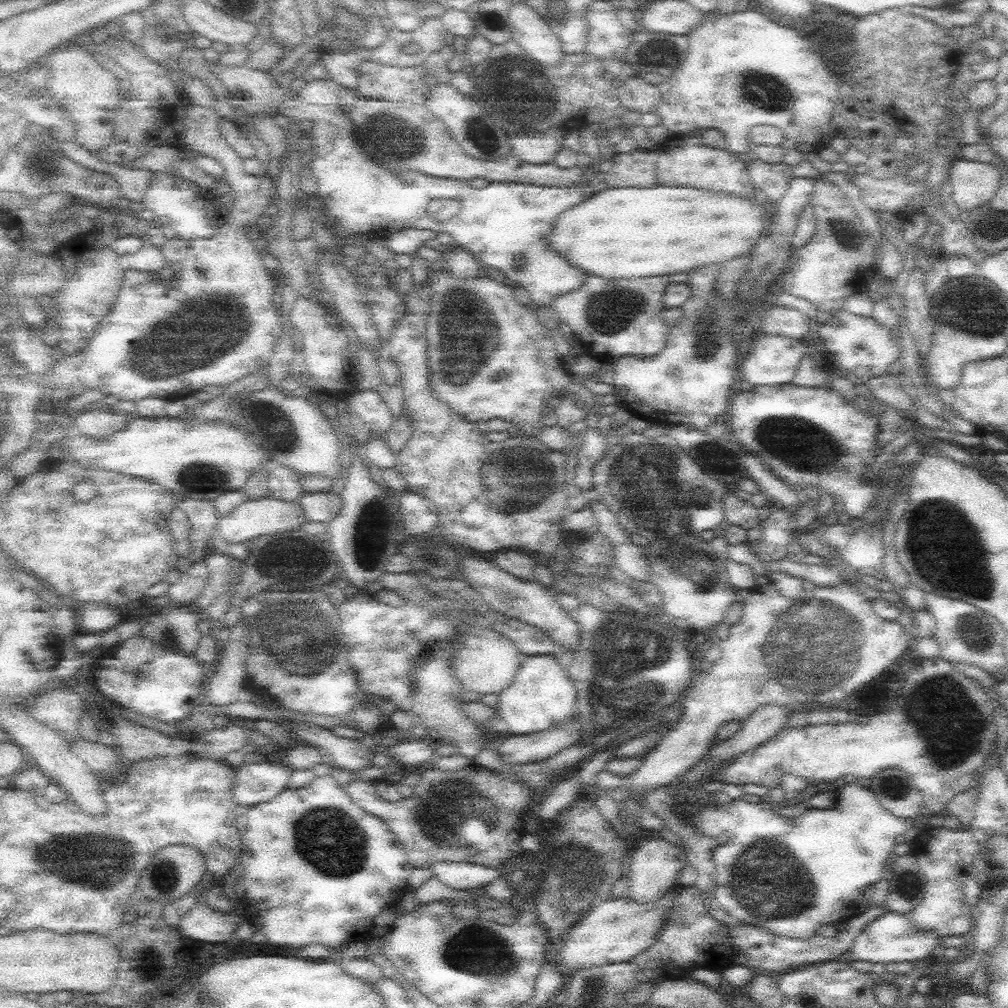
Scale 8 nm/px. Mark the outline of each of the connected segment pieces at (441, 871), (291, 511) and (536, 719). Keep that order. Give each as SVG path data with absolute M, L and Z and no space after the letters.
M437 862L430 866L433 876L456 890L483 888L502 877L502 871L470 862Z
M266 496L260 500L246 499L246 501L242 501L242 504L232 509L230 513L221 515L215 530L219 532L228 545L233 546L264 535L300 529L306 521L308 520L304 516L304 510L297 501L286 502L286 500L274 498L274 496Z
M525 656L512 685L498 696L497 712L508 723L512 735L539 733L560 726L577 714L577 691L569 670L556 656Z

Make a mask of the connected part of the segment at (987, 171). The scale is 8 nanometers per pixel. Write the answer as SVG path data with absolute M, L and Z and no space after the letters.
M958 157L950 174L953 200L960 211L971 212L992 200L1001 181L1001 170L990 163Z

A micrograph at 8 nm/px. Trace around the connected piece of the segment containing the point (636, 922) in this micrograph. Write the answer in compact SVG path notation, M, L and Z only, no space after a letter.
M673 888L659 902L654 903L634 903L628 897L605 900L590 910L579 922L572 924L571 929L566 931L561 940L555 944L555 948L552 949L552 944L549 944L548 952L555 956L558 967L567 976L578 968L584 968L584 966L606 966L632 961L632 958L636 958L644 953L644 950L650 949L650 946L656 941L661 927L667 922L668 914L671 914L672 902L677 898L679 890L679 888Z

